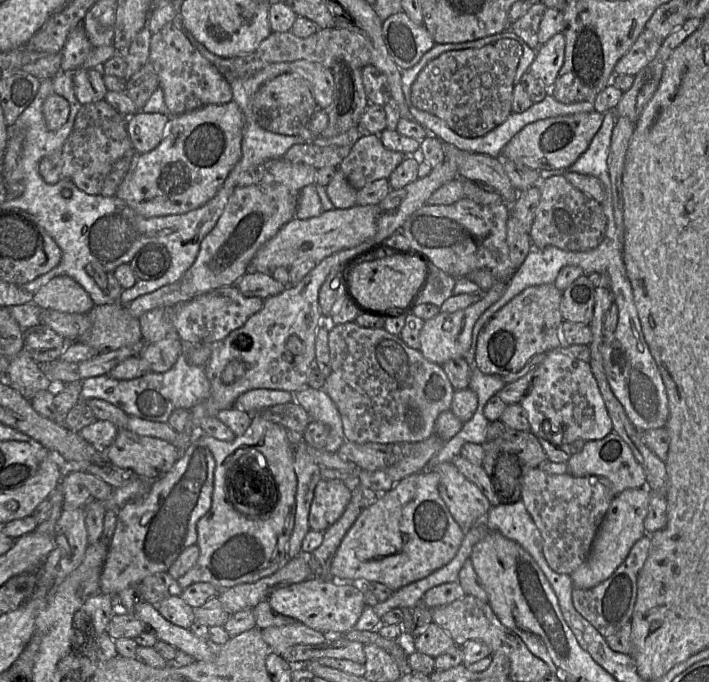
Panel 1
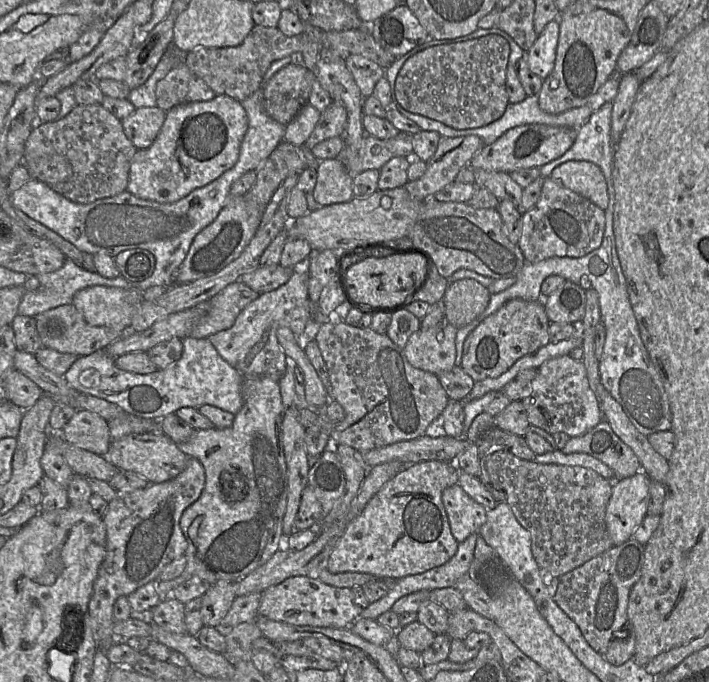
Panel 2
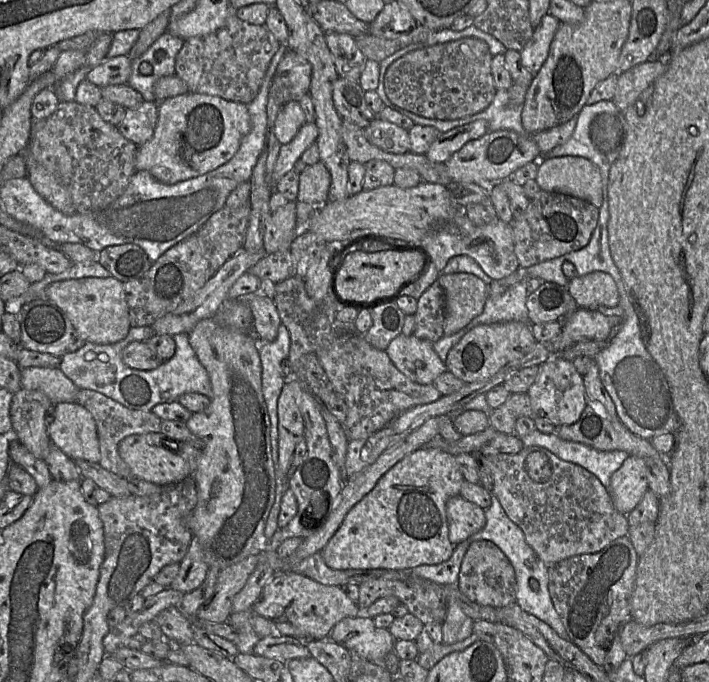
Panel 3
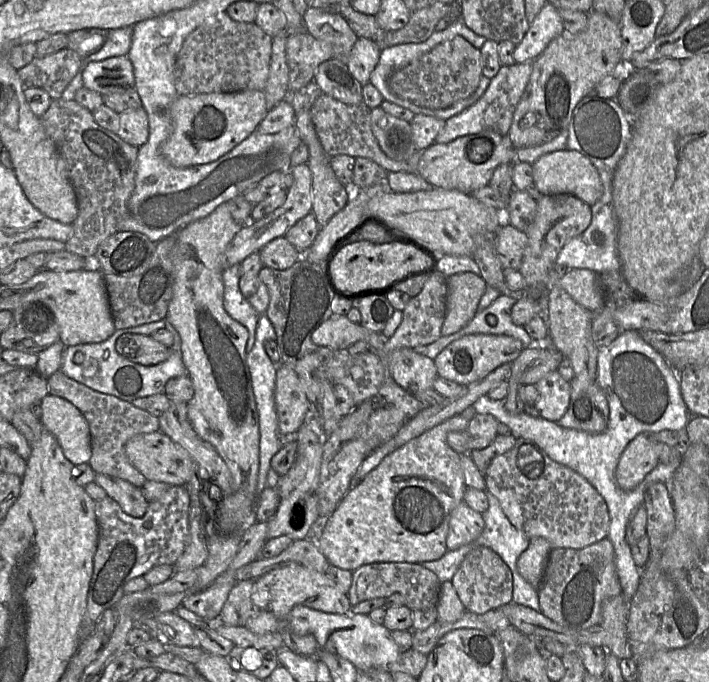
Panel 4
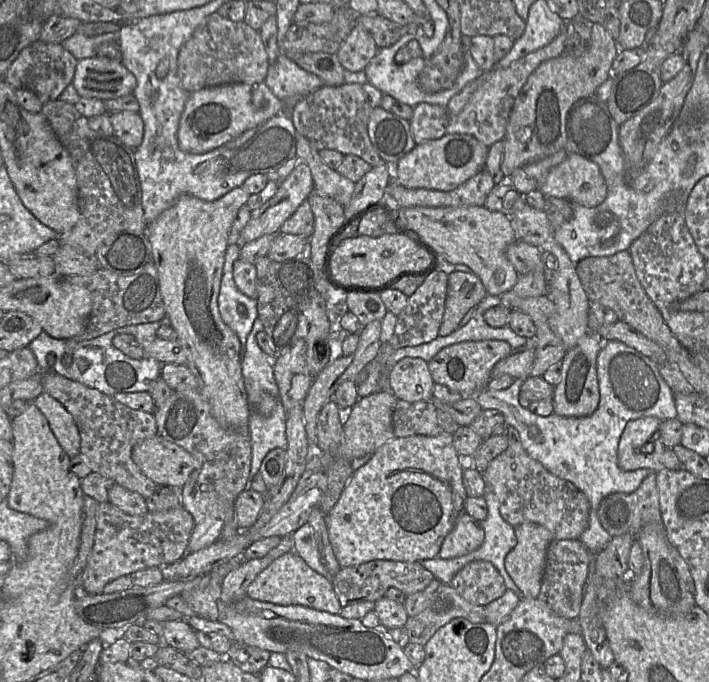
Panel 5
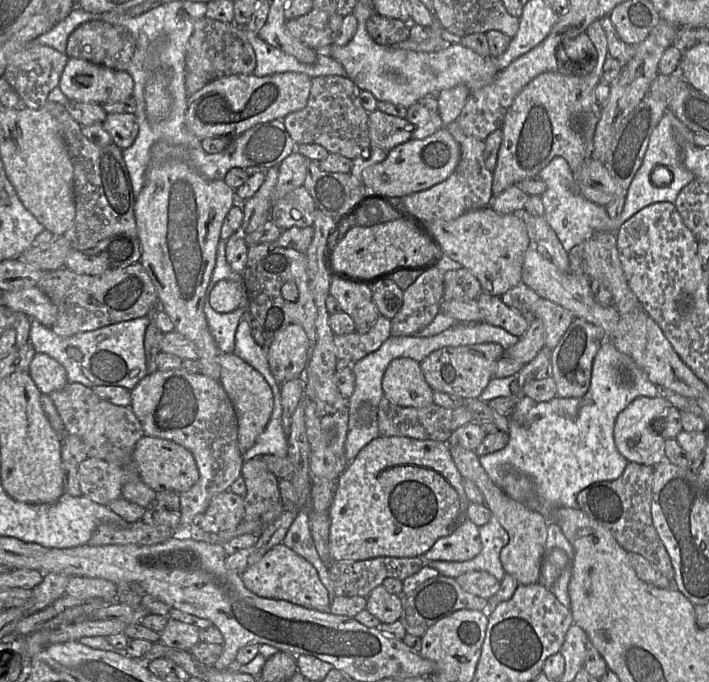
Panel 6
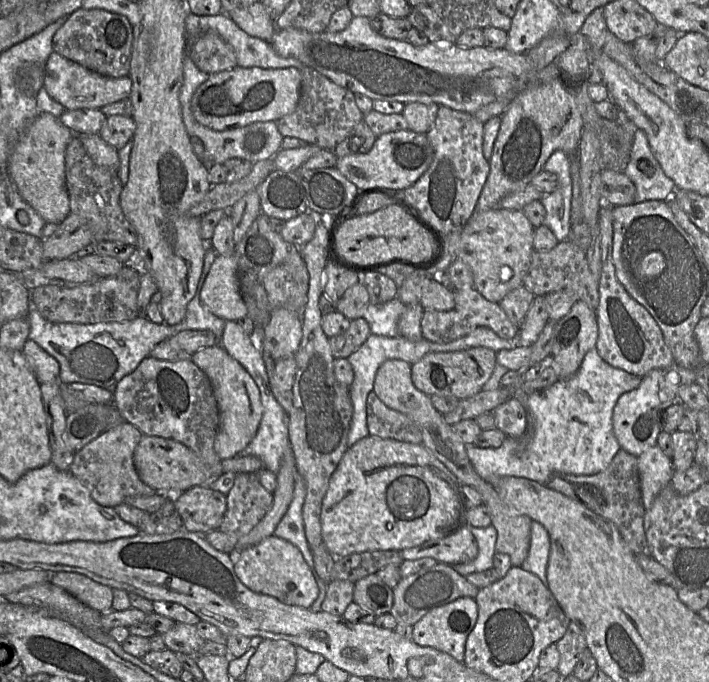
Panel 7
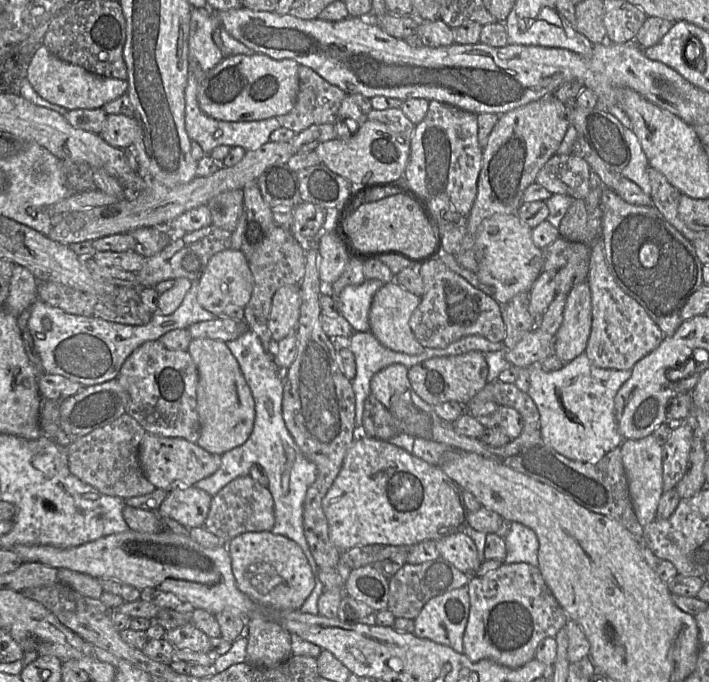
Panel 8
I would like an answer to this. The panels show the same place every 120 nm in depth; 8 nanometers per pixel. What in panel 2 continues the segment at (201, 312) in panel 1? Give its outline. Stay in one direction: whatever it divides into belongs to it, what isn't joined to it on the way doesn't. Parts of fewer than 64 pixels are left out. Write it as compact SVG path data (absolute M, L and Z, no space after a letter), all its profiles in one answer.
M241 280L229 284L205 301L208 302L208 310L196 322L189 336L197 339L208 338L231 328L240 312L258 296L256 291Z

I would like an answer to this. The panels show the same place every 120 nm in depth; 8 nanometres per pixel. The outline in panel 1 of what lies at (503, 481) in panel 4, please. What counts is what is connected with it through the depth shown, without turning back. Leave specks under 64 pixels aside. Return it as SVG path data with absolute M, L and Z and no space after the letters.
M539 468L522 473L521 499L543 538L543 555L555 572L570 575L588 558L612 499L608 480L597 476L551 475Z

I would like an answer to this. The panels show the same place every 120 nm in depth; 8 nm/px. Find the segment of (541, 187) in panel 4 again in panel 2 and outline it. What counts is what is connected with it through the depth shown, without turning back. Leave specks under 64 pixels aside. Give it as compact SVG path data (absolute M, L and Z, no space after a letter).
M567 161L554 168L549 177L585 197L602 210L608 206L606 181L601 169L594 163Z

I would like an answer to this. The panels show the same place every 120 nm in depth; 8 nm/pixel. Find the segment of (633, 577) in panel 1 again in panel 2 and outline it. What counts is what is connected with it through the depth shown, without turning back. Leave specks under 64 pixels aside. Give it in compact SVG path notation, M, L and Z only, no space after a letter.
M632 537L558 577L555 602L577 624L588 644L602 655L613 633L628 623L629 595L640 577L644 551L645 545Z

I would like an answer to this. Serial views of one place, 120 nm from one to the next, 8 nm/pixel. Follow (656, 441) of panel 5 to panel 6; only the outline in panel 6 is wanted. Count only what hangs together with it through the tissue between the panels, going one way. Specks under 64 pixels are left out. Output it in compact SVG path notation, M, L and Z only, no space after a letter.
M664 396L638 397L621 411L615 422L614 440L618 451L629 462L656 466L665 456L665 439L660 433L659 421L664 412L672 406Z

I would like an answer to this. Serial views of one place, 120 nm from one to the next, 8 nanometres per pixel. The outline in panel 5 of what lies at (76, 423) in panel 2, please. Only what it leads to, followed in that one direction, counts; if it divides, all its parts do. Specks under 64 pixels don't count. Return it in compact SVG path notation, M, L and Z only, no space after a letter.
M44 390L34 400L34 404L47 419L64 452L70 458L79 455L81 437L72 415L59 401L45 393Z

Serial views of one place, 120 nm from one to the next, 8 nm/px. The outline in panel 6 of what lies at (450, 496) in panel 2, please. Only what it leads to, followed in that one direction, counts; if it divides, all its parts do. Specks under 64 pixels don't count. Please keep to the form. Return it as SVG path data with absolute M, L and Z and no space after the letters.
M466 519L450 535L439 538L421 558L424 561L467 561L481 550L479 526Z

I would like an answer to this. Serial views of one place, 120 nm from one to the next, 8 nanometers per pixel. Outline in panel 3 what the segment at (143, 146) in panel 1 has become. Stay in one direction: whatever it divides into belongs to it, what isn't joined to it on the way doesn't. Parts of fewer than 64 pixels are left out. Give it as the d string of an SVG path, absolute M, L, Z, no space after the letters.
M144 101L133 109L127 109L118 130L129 141L138 147L147 143L154 135L158 122L158 105Z

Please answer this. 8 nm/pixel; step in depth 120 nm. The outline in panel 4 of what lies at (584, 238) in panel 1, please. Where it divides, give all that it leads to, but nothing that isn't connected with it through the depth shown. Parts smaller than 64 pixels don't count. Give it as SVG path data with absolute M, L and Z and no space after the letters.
M571 194L542 195L537 201L535 217L525 231L528 245L519 267L528 287L545 284L562 247L582 234L589 226L591 218L591 206Z

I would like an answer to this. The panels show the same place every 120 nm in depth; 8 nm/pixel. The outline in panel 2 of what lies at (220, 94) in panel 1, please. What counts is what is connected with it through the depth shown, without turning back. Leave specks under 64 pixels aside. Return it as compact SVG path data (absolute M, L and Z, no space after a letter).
M183 59L156 85L157 106L168 110L191 102L212 100L216 93L193 74Z

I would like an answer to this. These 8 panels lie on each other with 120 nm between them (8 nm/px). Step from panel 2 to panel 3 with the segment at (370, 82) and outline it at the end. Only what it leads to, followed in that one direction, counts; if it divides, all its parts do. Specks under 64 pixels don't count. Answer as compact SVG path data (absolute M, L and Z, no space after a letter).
M326 32L325 39L339 76L358 82L367 58L355 38L344 33Z

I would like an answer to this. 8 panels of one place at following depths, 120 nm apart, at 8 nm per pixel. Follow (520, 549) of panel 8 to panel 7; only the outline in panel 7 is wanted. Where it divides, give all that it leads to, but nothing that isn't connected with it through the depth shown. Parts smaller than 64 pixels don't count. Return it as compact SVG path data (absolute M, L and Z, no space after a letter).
M532 520L531 540L528 556L521 568L535 574L547 586L547 565L550 553L548 531L540 523Z

